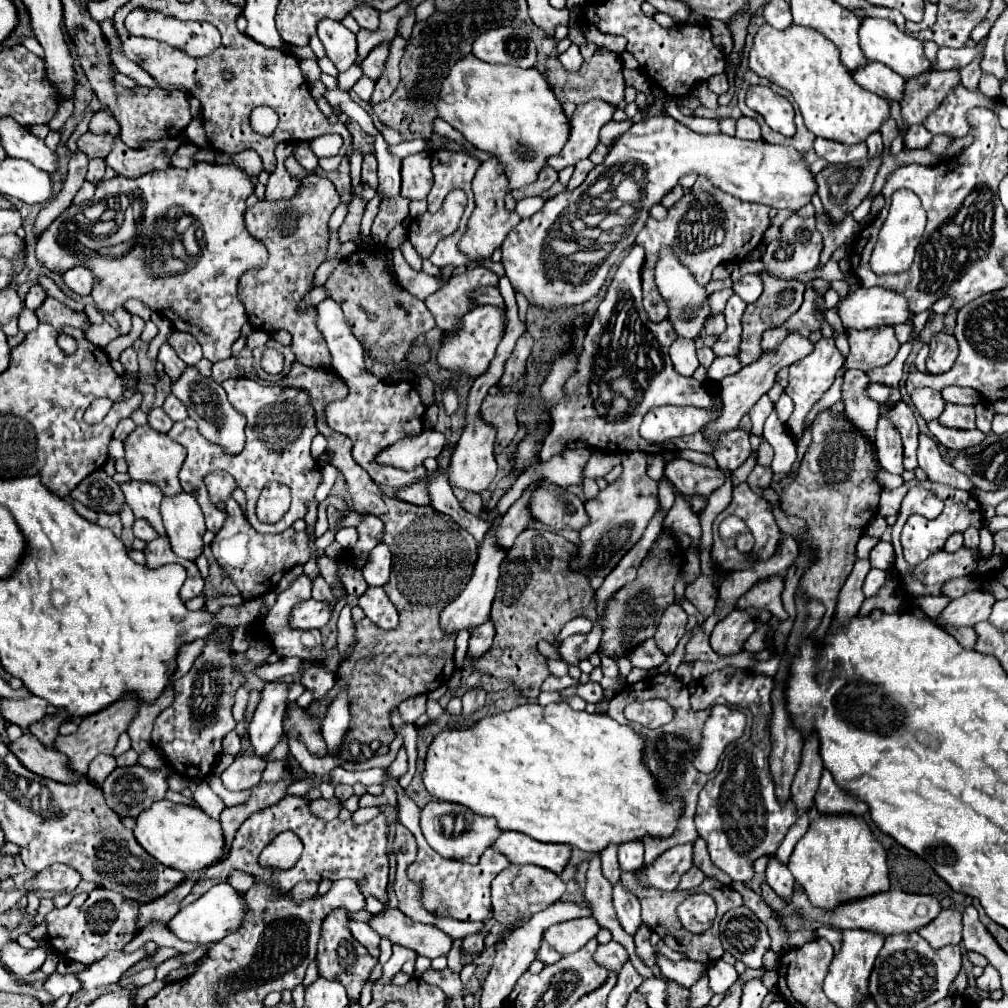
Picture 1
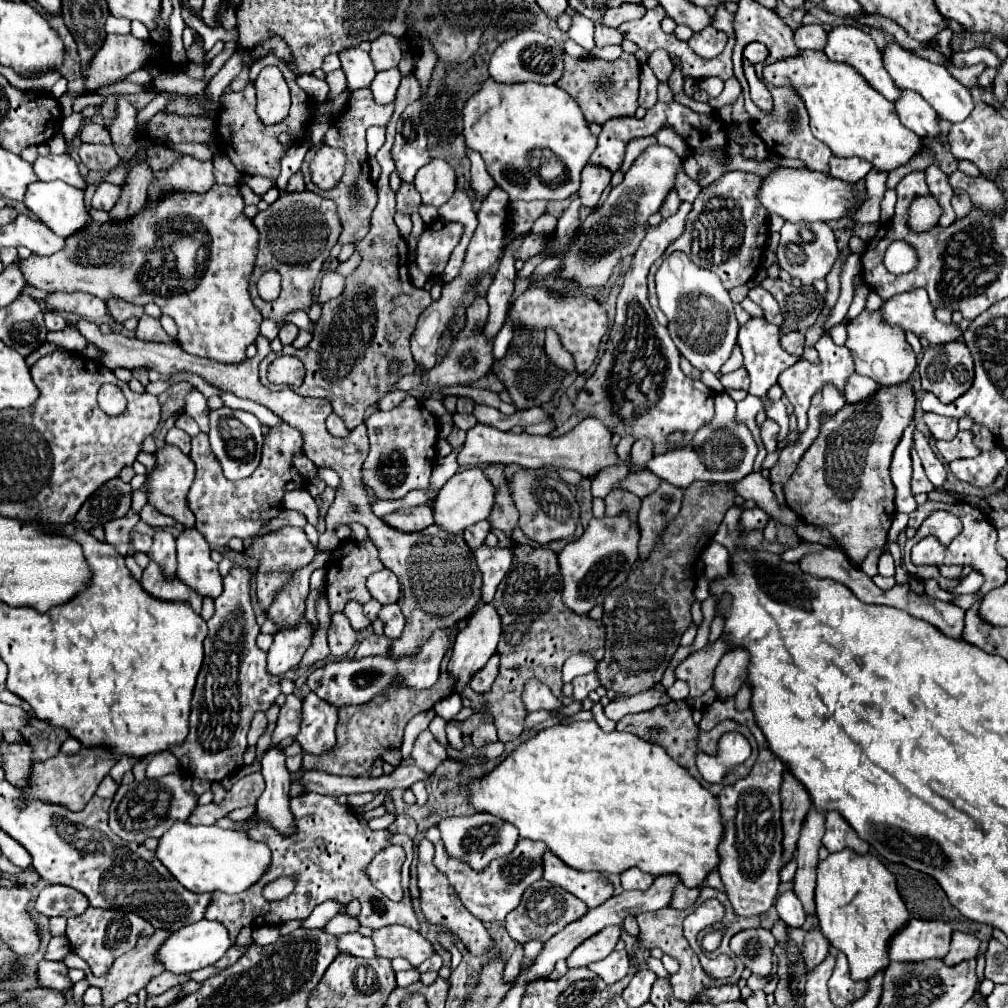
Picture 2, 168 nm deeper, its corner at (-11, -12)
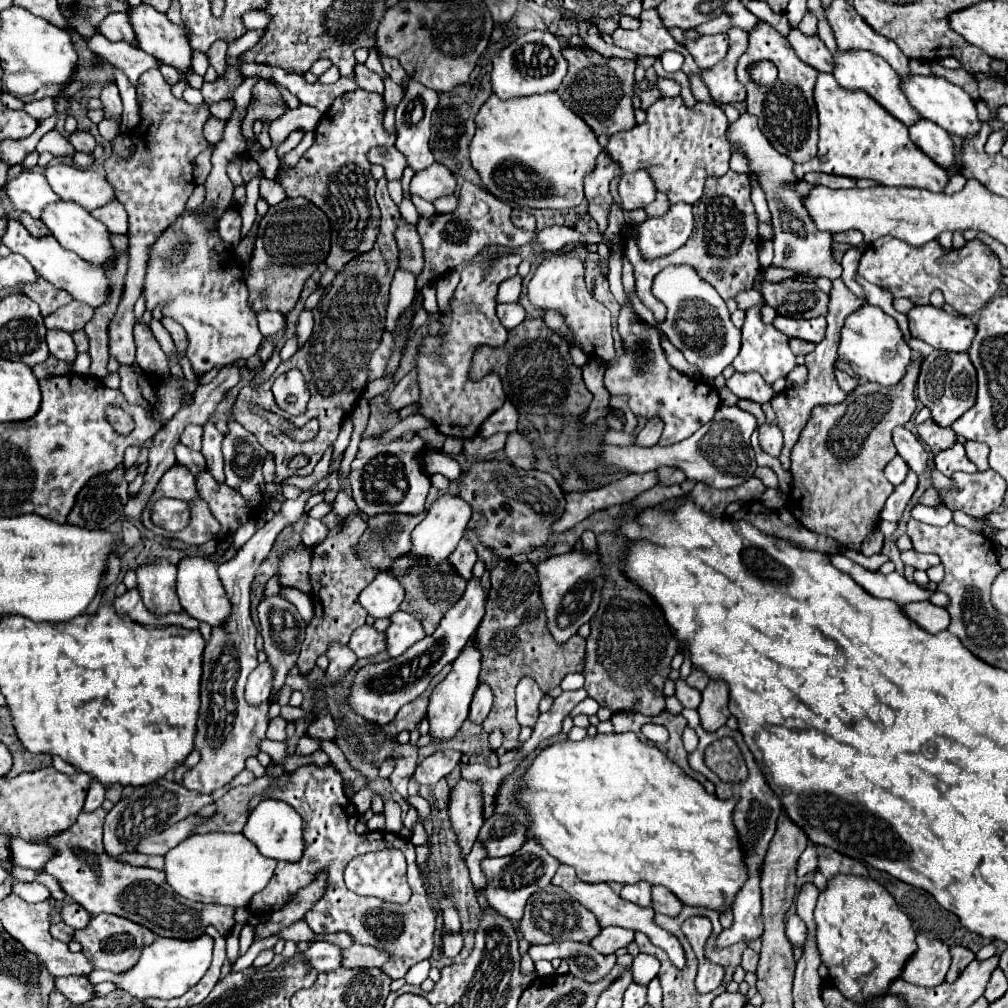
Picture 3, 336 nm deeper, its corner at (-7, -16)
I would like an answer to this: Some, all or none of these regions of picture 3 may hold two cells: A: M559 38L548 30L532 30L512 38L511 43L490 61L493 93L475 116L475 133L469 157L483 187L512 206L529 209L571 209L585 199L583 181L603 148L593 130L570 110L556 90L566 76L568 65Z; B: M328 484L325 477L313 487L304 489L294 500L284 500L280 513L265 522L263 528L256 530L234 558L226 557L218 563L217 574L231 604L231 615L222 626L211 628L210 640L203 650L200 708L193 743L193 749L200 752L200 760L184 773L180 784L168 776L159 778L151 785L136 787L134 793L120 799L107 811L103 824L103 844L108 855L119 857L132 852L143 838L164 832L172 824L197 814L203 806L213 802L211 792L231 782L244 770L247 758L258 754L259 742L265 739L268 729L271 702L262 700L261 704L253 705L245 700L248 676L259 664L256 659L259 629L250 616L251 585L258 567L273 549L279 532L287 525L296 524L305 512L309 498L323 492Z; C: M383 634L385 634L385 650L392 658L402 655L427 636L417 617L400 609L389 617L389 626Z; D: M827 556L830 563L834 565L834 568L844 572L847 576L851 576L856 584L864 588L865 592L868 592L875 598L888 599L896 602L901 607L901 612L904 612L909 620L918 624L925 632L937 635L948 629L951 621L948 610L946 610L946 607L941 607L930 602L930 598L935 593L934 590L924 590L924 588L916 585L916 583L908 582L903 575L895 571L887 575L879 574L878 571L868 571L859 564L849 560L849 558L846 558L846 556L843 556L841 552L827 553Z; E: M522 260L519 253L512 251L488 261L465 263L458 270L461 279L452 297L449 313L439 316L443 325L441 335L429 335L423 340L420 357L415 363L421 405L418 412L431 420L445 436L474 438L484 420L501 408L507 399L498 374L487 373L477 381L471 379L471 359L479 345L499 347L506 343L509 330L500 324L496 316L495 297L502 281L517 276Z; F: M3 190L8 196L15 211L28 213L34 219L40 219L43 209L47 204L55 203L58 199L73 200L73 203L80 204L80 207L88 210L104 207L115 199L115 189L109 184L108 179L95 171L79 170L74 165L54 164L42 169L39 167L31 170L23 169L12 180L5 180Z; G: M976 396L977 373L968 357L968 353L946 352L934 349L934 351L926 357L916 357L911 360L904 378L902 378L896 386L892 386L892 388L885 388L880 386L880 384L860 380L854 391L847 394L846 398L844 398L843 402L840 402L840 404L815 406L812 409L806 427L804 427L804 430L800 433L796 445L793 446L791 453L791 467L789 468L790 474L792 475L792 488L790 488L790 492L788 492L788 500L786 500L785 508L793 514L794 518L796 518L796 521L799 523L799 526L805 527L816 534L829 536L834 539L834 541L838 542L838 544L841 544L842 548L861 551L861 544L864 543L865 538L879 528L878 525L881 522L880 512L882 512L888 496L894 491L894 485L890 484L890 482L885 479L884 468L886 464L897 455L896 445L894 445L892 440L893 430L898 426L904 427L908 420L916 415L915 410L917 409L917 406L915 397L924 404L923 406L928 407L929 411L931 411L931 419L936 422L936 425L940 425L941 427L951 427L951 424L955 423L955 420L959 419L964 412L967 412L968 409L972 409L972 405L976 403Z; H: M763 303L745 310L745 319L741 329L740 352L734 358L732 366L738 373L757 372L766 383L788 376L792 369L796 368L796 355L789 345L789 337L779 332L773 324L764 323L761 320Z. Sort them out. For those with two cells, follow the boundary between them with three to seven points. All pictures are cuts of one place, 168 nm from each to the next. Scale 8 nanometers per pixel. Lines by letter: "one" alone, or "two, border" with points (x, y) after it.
A: two, border (555, 92), (546, 91), (544, 93), (514, 96), (507, 99), (502, 99), (493, 94)
B: two, border (180, 783), (192, 790), (209, 795)
C: one
D: two, border (929, 601), (927, 599), (913, 600), (900, 606)
E: one
F: two, border (41, 169), (49, 187), (59, 198)
G: two, border (921, 358), (918, 375), (914, 384), (916, 396)
H: one

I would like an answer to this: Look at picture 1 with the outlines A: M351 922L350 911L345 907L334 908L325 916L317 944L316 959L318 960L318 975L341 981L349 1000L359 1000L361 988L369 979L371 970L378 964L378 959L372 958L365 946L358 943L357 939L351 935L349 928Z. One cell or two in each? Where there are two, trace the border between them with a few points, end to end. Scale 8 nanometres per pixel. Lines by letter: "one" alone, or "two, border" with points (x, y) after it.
A: one

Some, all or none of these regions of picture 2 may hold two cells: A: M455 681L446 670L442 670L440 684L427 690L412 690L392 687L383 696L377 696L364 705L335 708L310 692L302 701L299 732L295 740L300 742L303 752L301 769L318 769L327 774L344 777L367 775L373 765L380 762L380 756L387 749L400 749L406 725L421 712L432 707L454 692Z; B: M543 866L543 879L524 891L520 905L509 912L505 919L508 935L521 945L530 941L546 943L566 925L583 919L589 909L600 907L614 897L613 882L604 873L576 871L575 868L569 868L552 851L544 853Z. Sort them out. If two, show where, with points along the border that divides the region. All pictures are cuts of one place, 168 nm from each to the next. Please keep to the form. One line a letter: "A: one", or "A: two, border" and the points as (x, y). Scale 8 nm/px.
A: two, border (338, 709), (337, 721), (334, 727), (335, 744), (321, 755), (303, 754)
B: two, border (542, 879), (560, 885), (573, 893), (588, 909)

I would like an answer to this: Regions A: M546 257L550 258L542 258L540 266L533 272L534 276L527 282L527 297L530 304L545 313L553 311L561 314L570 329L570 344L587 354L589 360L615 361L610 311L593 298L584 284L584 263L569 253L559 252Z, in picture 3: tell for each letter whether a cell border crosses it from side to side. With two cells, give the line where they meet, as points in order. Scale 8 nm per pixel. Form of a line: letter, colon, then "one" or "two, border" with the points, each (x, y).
A: one

